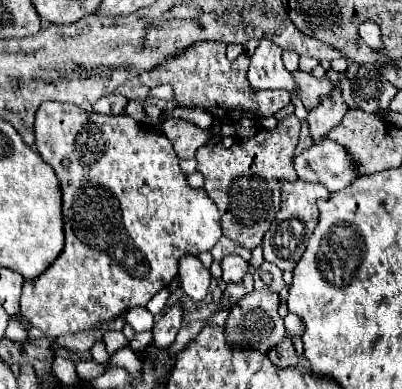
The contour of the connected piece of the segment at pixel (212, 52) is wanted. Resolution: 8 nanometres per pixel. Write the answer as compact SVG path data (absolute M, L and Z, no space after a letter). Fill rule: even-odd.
M198 42L190 46L184 54L166 60L152 72L140 74L140 80L154 88L158 84L170 84L176 96L176 102L182 106L202 106L212 116L218 116L220 122L234 122L242 116L274 116L290 102L290 94L286 90L268 90L256 94L246 78L248 56L242 54L234 62L226 58L226 44L222 42Z

